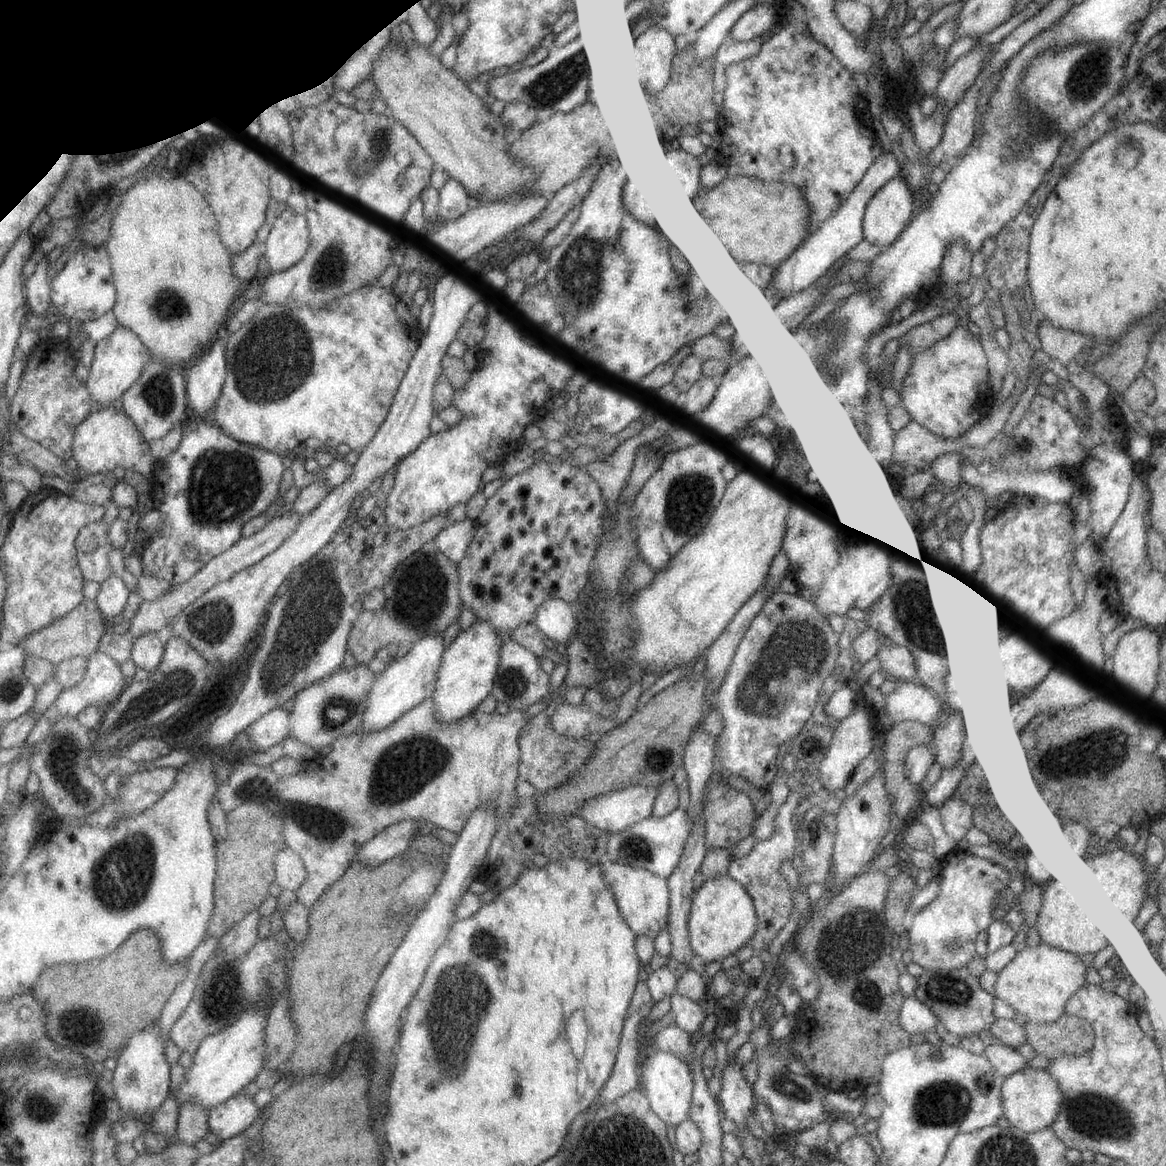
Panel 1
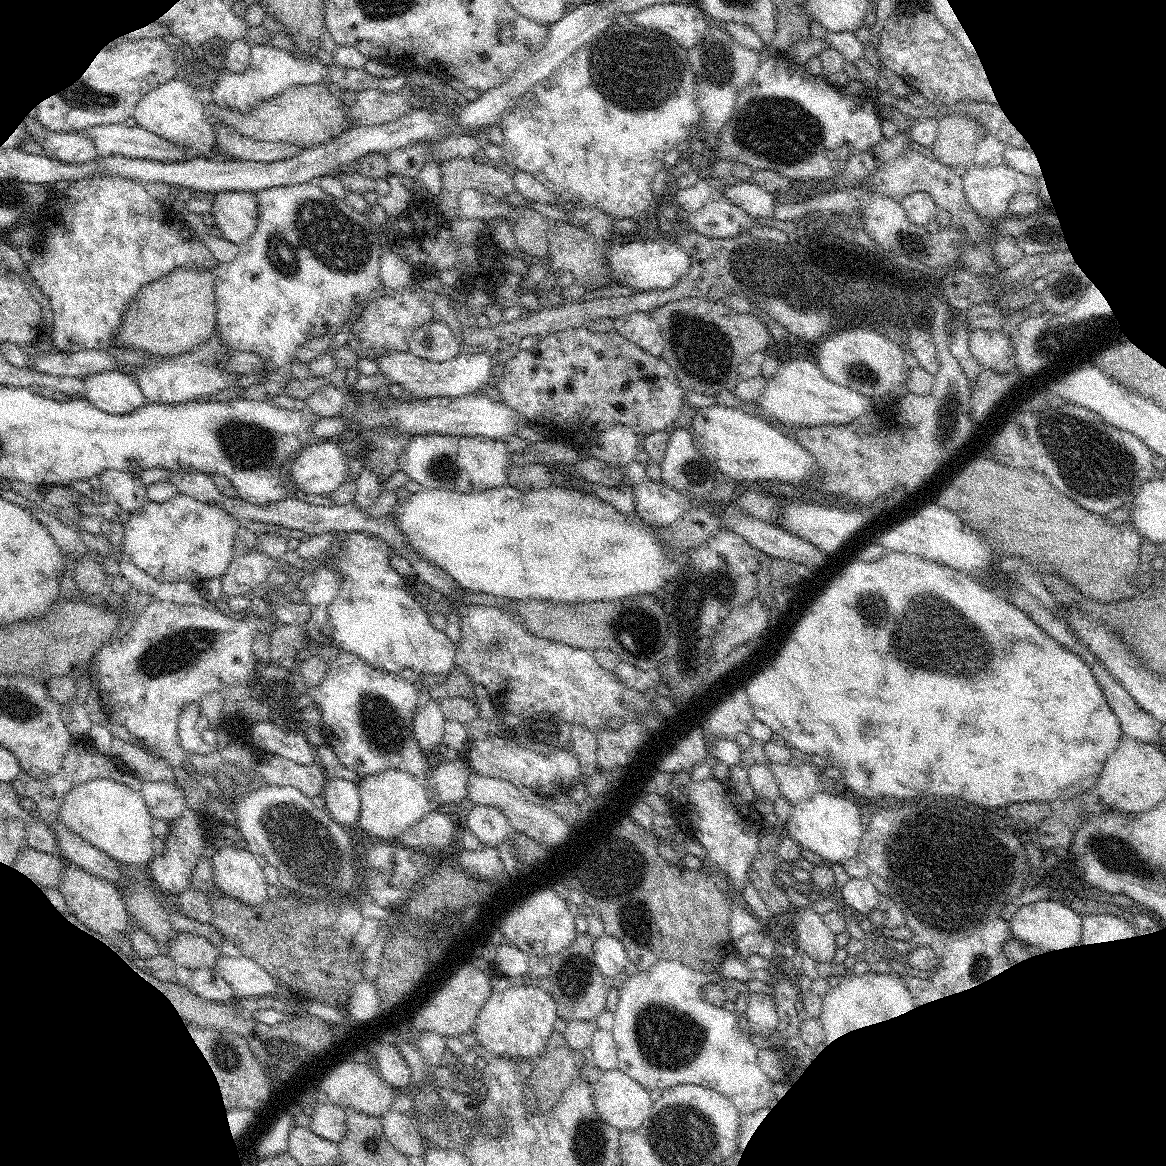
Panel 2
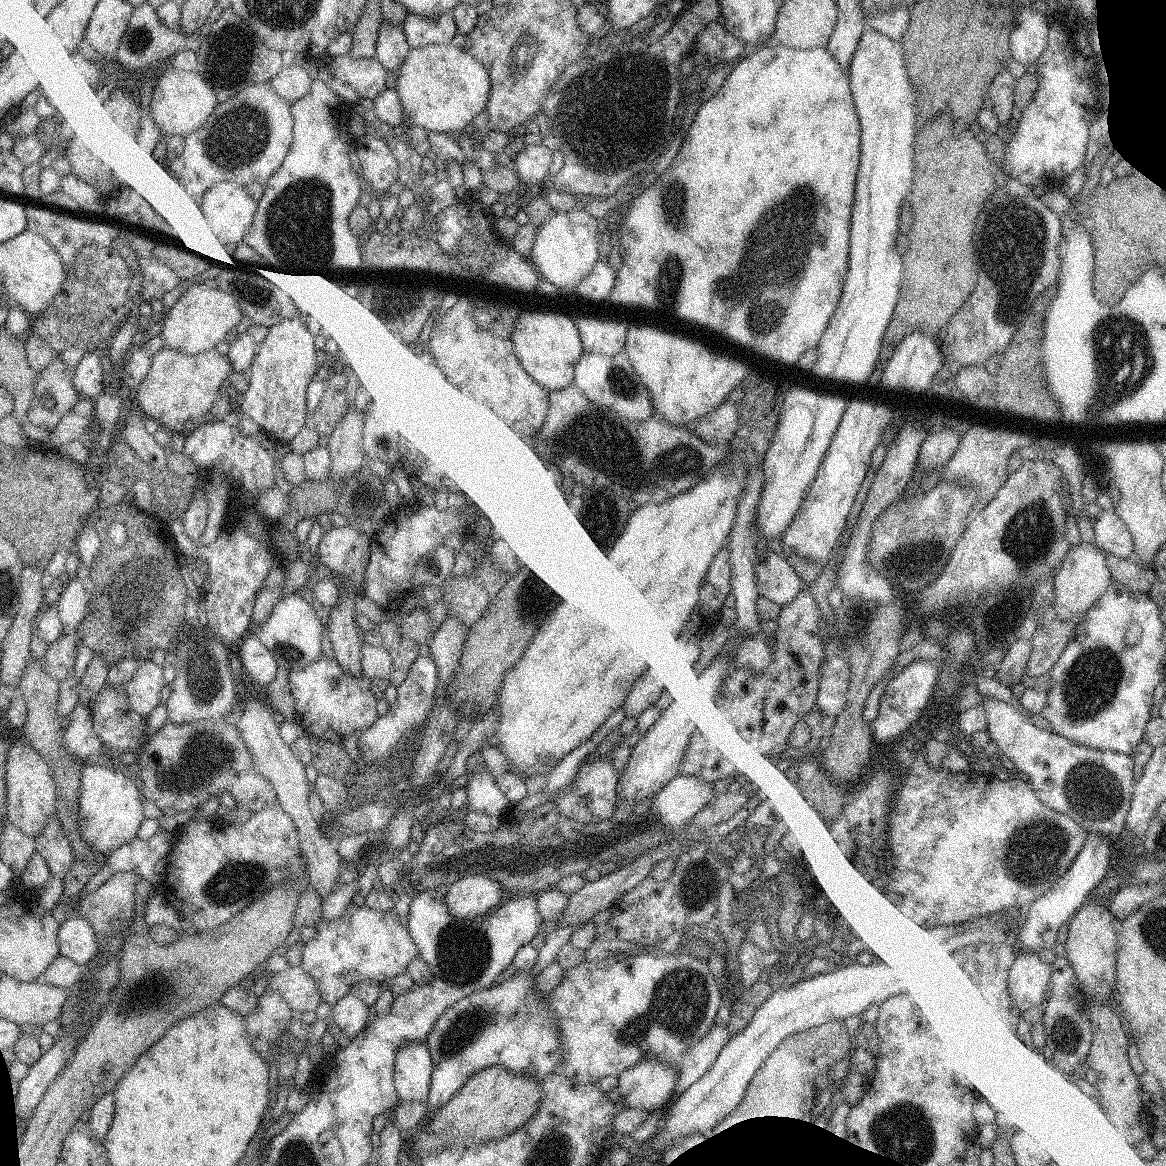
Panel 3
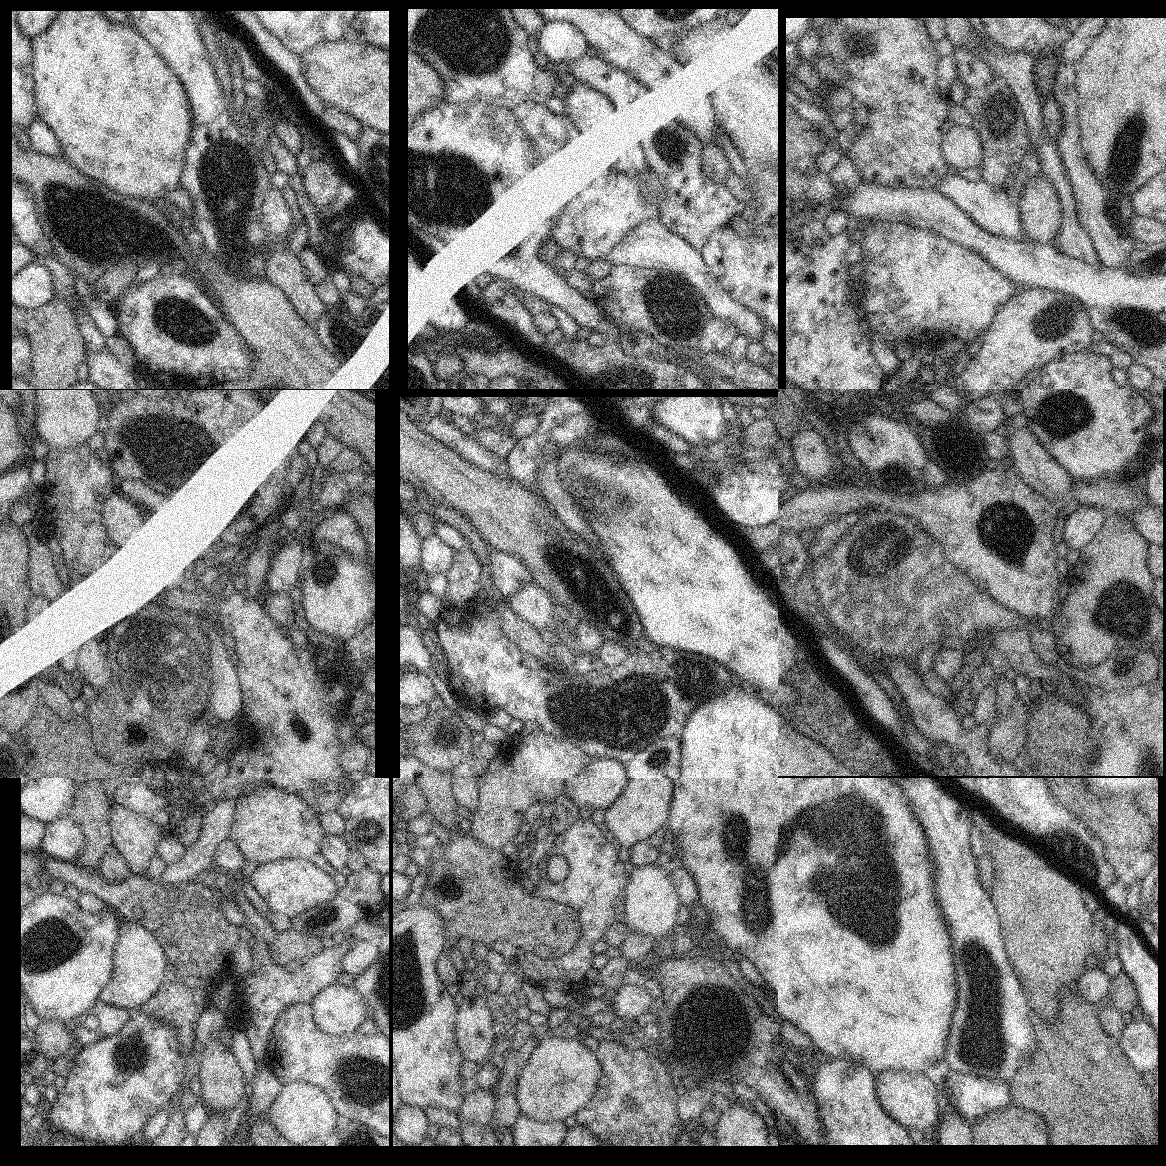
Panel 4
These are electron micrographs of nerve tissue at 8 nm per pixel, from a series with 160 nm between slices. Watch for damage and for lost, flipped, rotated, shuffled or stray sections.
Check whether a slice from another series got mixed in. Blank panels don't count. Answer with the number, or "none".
none

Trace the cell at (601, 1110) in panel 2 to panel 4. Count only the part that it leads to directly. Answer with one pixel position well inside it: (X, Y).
(338, 1010)

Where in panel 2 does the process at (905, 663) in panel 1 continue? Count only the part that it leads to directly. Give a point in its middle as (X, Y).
(429, 722)

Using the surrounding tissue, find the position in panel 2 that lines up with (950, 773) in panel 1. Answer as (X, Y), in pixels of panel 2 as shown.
(473, 869)

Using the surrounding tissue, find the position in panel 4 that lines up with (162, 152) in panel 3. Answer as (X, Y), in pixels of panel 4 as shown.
(265, 1073)

